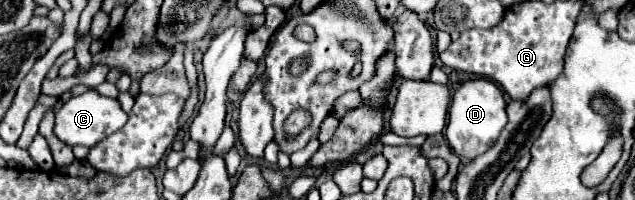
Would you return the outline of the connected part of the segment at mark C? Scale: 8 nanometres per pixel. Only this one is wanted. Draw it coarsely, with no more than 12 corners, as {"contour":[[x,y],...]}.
{"contour":[[98,92],[72,96],[56,112],[56,136],[94,146],[128,116]]}

